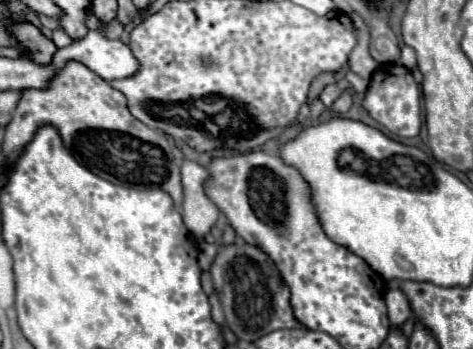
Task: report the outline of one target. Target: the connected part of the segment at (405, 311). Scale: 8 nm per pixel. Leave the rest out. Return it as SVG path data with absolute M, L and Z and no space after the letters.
M390 289L386 293L386 307L388 307L388 319L390 319L392 327L400 327L400 325L404 325L406 319L412 317L410 303L400 289Z

